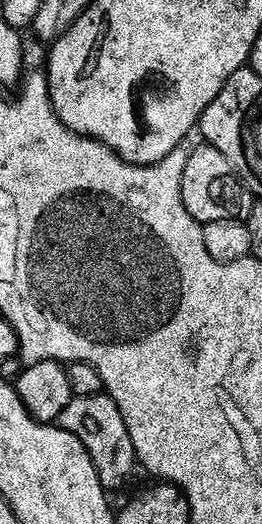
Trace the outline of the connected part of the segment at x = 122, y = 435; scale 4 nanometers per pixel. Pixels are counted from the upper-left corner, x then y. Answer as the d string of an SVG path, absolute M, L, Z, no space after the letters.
M104 393L97 397L72 399L65 413L61 413L58 426L73 433L73 437L77 437L81 445L85 445L104 491L114 493L121 490L126 485L127 478L137 471L135 450L129 437L129 429L125 425L125 417L121 417L121 409L117 409L110 395Z

